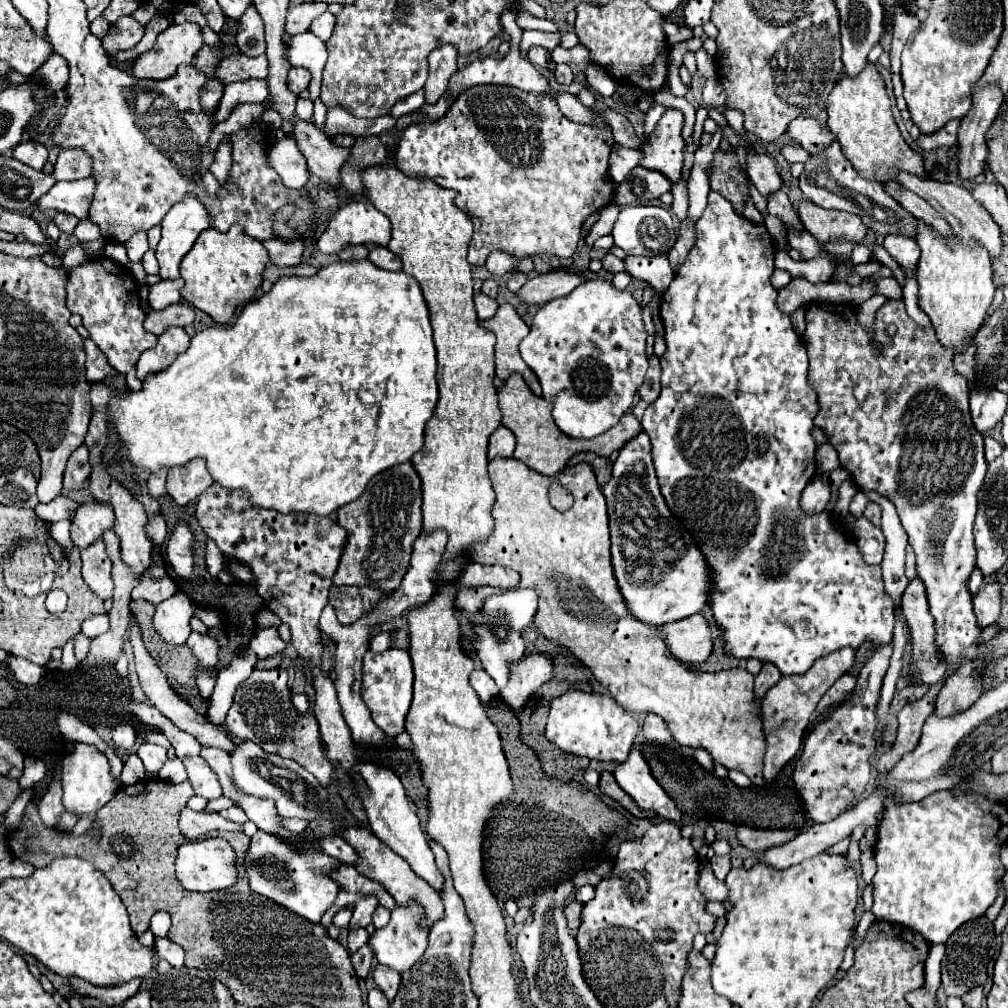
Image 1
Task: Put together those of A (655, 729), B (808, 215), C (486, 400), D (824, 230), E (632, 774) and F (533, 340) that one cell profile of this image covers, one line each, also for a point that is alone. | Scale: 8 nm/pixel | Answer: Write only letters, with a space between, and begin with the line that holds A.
A
B D
C
E
F

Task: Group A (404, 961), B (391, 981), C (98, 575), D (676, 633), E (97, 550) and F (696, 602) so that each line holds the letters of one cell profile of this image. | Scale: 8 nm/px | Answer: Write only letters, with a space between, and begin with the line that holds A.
A
B
C E
D
F

